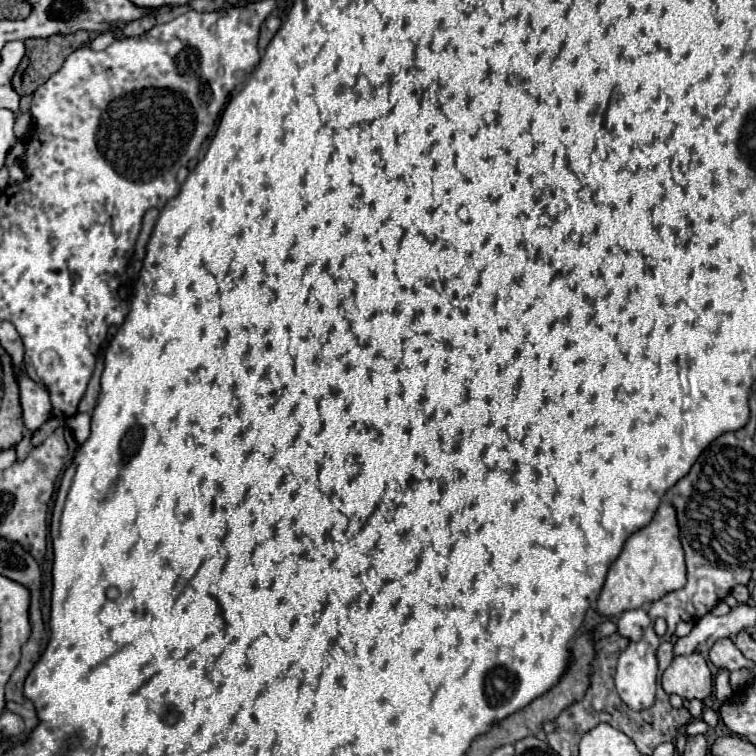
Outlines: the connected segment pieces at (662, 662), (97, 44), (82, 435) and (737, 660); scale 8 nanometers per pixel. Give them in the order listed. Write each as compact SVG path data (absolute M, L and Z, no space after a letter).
M663 641L659 645L659 671L663 671L673 659L673 645L669 641Z
M108 31L101 33L95 39L90 42L90 48L95 51L106 49L115 40L113 32Z
M77 413L67 419L67 425L77 439L77 443L85 443L89 439L89 425L91 425L91 413Z
M719 639L713 649L709 651L709 659L715 667L723 667L729 671L741 669L741 667L751 667L753 663L749 659L743 657L743 653L735 647L735 643L731 639Z

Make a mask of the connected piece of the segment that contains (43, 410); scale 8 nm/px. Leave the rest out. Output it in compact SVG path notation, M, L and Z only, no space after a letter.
M19 375L19 391L21 391L21 407L23 407L23 421L29 431L39 429L51 417L51 401L45 387L31 381L27 375Z

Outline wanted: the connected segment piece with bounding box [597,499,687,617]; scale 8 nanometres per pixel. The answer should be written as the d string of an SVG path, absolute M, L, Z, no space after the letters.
M663 499L651 523L635 531L627 539L621 555L609 567L603 591L597 601L597 613L603 617L617 617L623 611L639 609L643 605L661 599L669 591L681 589L685 581L687 581L687 571L685 571L685 559L677 531L677 517L673 505L667 499Z

